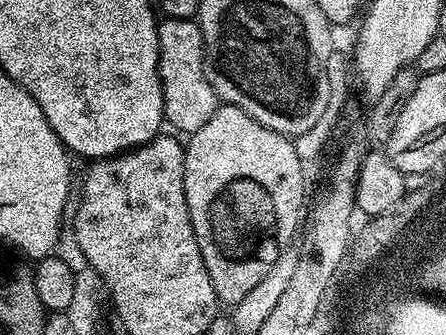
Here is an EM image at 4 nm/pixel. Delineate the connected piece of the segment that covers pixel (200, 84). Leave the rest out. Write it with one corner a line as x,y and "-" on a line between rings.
162,17
158,21
157,31
161,83
165,85
165,122
173,125
174,131
182,130
182,135
188,136
203,128
203,124
215,116
219,105
217,93
205,71
205,41
200,25
188,18

